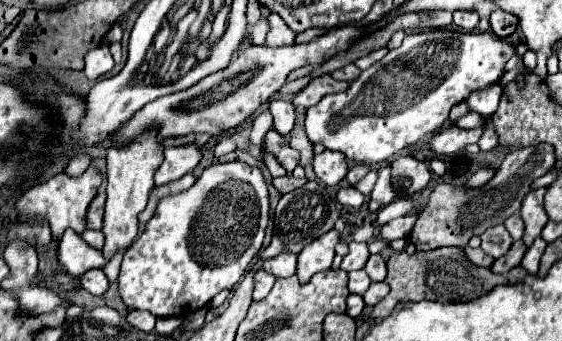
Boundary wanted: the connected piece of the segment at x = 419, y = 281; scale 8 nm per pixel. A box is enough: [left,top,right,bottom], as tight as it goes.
[372,247,508,319]

